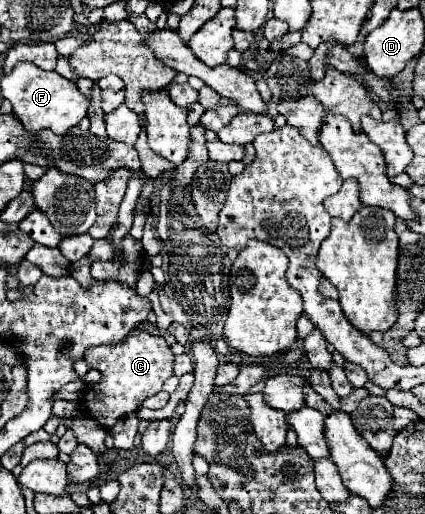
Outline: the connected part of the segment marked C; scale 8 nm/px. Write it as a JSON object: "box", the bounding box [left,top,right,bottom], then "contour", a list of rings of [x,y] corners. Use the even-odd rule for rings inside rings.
{"box":[79,330,173,430],"contour":[[[135,330],[123,344],[103,344],[99,348],[89,348],[87,356],[83,356],[89,370],[101,372],[101,380],[97,384],[85,386],[85,394],[79,402],[79,410],[99,422],[105,430],[111,430],[115,420],[129,416],[139,410],[143,400],[157,394],[163,382],[173,376],[173,352],[163,336]],[[99,400],[101,403],[96,403]]]}

